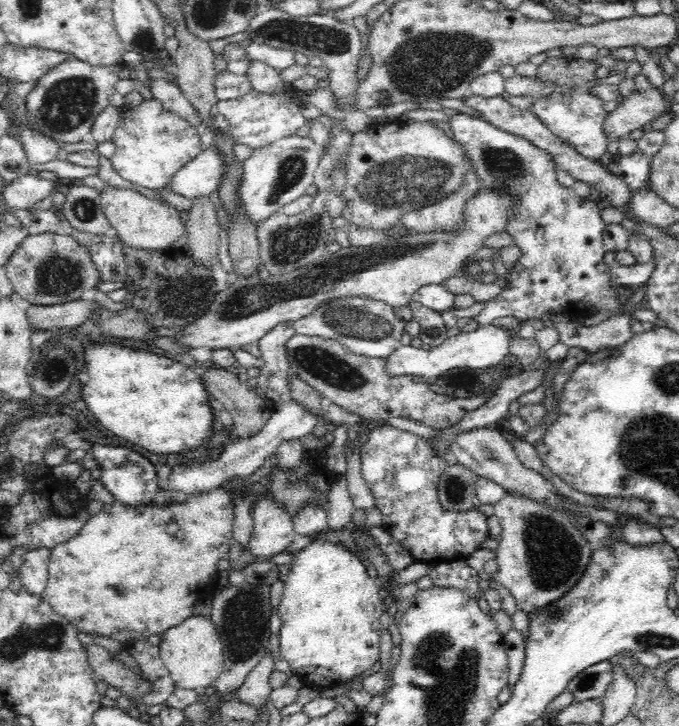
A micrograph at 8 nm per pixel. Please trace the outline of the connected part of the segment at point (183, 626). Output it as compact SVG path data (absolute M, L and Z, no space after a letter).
M192 616L162 634L159 654L173 682L180 688L203 691L224 672L224 652L220 634L209 618Z

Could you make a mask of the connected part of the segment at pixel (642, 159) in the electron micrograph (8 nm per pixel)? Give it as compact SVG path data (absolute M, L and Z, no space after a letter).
M640 150L627 156L618 155L613 165L614 171L624 180L632 193L648 188L650 168L651 158Z

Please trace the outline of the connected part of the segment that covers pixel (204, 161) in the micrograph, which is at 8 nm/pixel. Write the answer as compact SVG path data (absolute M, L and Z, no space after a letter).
M214 144L207 150L201 151L194 160L190 160L180 172L172 176L170 192L196 199L200 196L209 196L218 190L220 180L226 174L226 163L224 157L216 151Z

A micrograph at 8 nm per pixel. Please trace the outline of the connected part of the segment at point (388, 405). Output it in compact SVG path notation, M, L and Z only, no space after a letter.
M294 334L288 342L286 342L287 358L291 367L291 372L298 375L304 382L314 387L321 395L330 399L333 404L336 404L352 414L359 414L374 423L383 423L388 418L409 418L422 422L426 426L431 426L433 429L444 429L448 426L454 426L456 422L460 422L463 416L468 412L472 412L483 406L490 398L490 392L494 392L490 385L485 393L478 396L470 396L470 398L450 398L441 394L432 392L424 377L416 376L390 376L385 371L387 358L365 357L351 350L336 340L328 340L327 338L304 336L303 334Z

